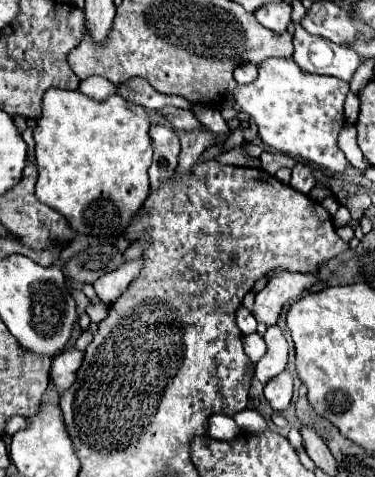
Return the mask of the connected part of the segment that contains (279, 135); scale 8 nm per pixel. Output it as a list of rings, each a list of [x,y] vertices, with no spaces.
[[[289,57],[267,59],[259,65],[259,77],[253,83],[231,83],[225,95],[231,97],[235,105],[239,105],[241,113],[253,119],[265,145],[299,161],[307,161],[329,175],[341,175],[349,167],[345,153],[337,145],[339,133],[345,125],[343,103],[347,93],[347,81],[301,71]]]

